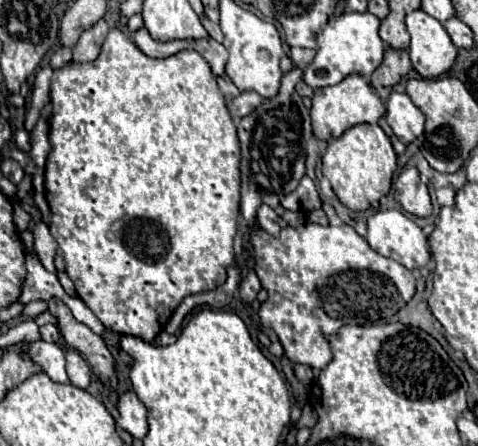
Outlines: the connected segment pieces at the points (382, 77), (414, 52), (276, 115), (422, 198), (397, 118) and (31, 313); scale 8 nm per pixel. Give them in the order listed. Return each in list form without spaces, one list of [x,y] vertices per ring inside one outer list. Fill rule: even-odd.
[[[386,47],[382,65],[370,75],[370,81],[372,81],[374,87],[390,87],[390,85],[396,85],[402,79],[404,67],[402,67],[400,51],[404,51],[404,49]]]
[[[416,9],[406,15],[406,27],[410,33],[410,59],[414,69],[426,79],[446,73],[452,67],[458,49],[442,23],[422,9]]]
[[[294,67],[282,77],[282,87],[276,97],[264,99],[250,115],[242,117],[238,123],[238,139],[242,147],[242,199],[240,209],[246,223],[254,223],[258,205],[266,203],[276,207],[280,199],[292,193],[298,187],[298,181],[304,177],[304,145],[312,133],[310,113],[302,103],[302,97],[296,93],[296,83],[302,77],[302,69]]]
[[[404,167],[394,183],[396,201],[416,217],[428,217],[432,213],[432,203],[428,187],[420,181],[416,167]]]
[[[392,93],[388,97],[388,113],[386,113],[386,121],[392,127],[394,135],[408,145],[410,141],[414,141],[416,137],[420,137],[424,133],[424,117],[422,111],[410,101],[410,97],[406,93]]]
[[[33,301],[27,304],[22,312],[24,316],[35,318],[48,309],[45,301]]]

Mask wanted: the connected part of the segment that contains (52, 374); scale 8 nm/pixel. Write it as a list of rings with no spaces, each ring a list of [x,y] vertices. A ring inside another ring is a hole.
[[[36,341],[30,343],[34,349],[30,349],[30,357],[34,357],[34,363],[42,367],[42,371],[56,383],[70,383],[66,375],[66,357],[64,351],[56,343]]]

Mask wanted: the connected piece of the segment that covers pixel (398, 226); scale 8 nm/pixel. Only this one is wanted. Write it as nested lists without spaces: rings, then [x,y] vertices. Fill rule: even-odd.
[[[396,209],[378,211],[372,217],[368,217],[366,241],[370,243],[370,247],[374,251],[378,251],[384,257],[390,257],[390,259],[398,261],[406,269],[416,269],[416,267],[422,269],[430,261],[430,247],[428,247],[426,235],[422,233],[422,229],[410,217],[406,217],[404,213],[400,213]]]

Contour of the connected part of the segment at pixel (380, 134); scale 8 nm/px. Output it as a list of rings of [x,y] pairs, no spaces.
[[[362,123],[346,129],[340,137],[332,139],[322,155],[322,175],[328,177],[336,197],[352,211],[370,209],[372,201],[378,201],[390,191],[392,173],[396,171],[396,153],[388,135],[378,123]]]

